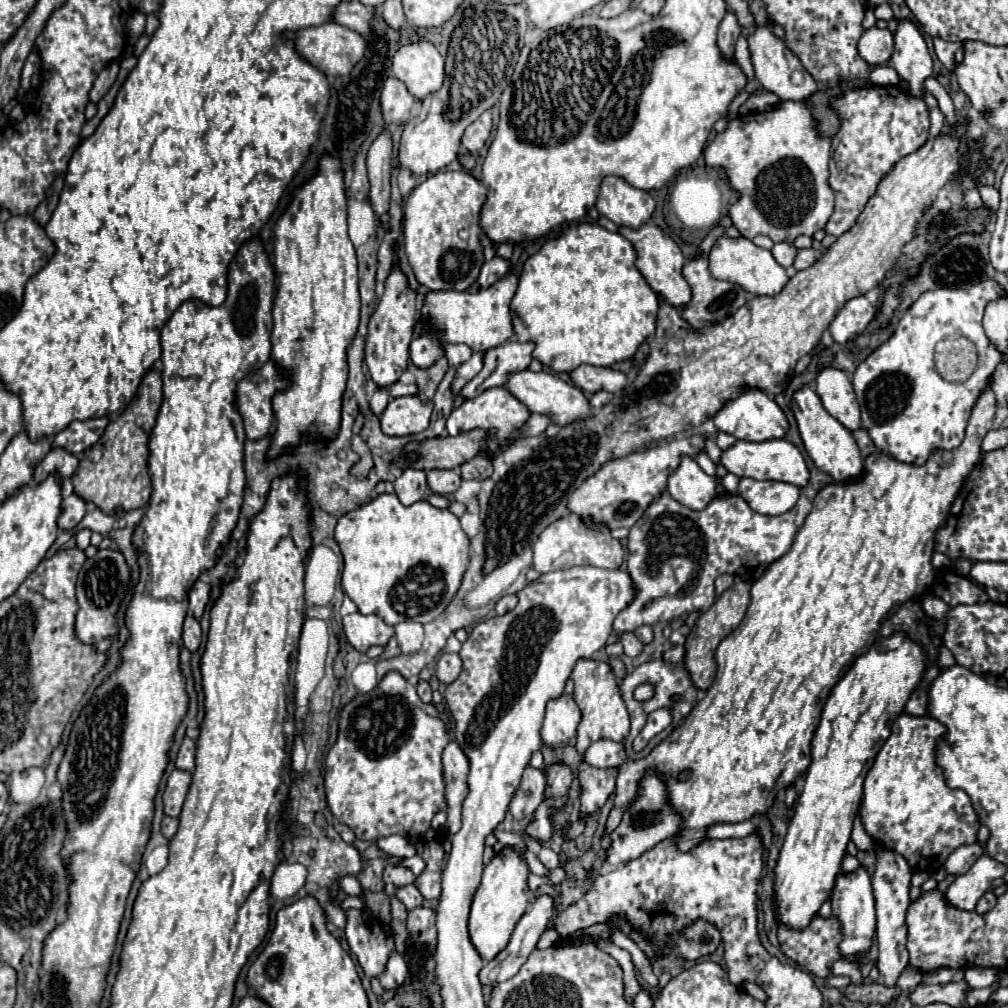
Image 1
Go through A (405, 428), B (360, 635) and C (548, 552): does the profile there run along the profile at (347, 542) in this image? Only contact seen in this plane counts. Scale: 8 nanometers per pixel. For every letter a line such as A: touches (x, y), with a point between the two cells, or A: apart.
A: apart
B: touches (377, 616)
C: apart

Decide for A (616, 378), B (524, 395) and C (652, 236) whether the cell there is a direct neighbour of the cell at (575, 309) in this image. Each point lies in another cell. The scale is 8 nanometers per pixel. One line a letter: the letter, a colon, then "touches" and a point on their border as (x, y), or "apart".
A: touches (589, 364)
B: touches (550, 370)
C: touches (635, 264)

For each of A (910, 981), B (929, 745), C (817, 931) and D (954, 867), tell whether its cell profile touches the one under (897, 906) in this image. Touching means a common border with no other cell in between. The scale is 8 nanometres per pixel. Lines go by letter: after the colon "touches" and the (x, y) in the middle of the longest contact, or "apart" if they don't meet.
A: touches (900, 974)
B: touches (899, 854)
C: apart
D: apart

